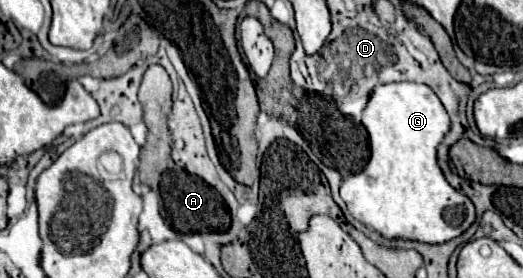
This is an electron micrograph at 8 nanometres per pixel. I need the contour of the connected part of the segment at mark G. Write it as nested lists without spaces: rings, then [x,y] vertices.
[[[416,82],[376,86],[362,110],[362,126],[368,132],[370,158],[362,172],[344,176],[340,184],[350,214],[386,238],[442,244],[466,232],[474,222],[474,206],[446,182],[436,162],[436,148],[450,130],[438,96]]]

